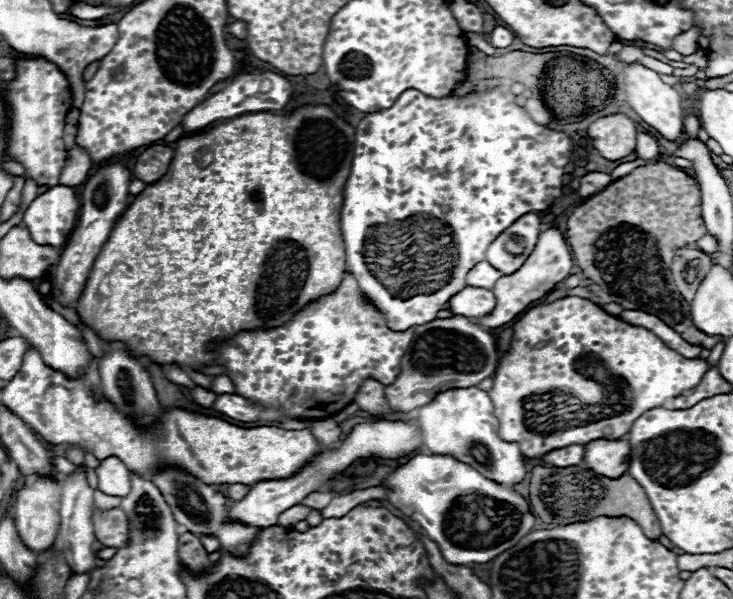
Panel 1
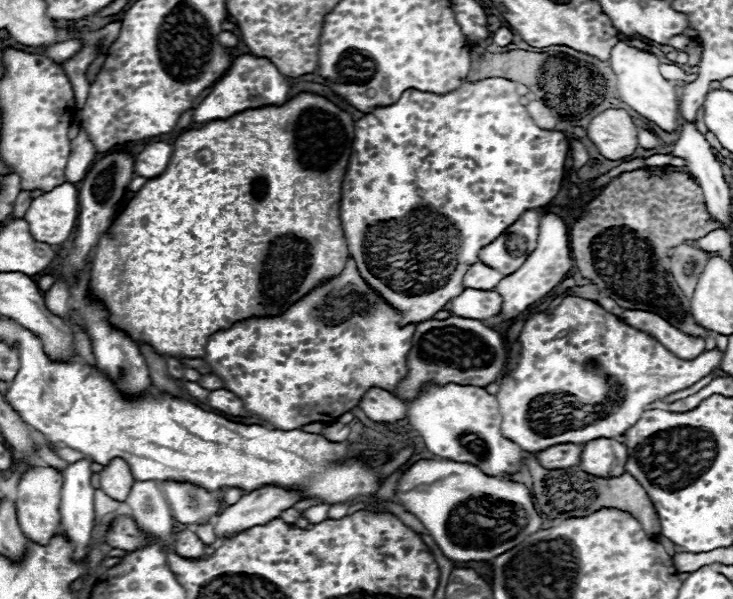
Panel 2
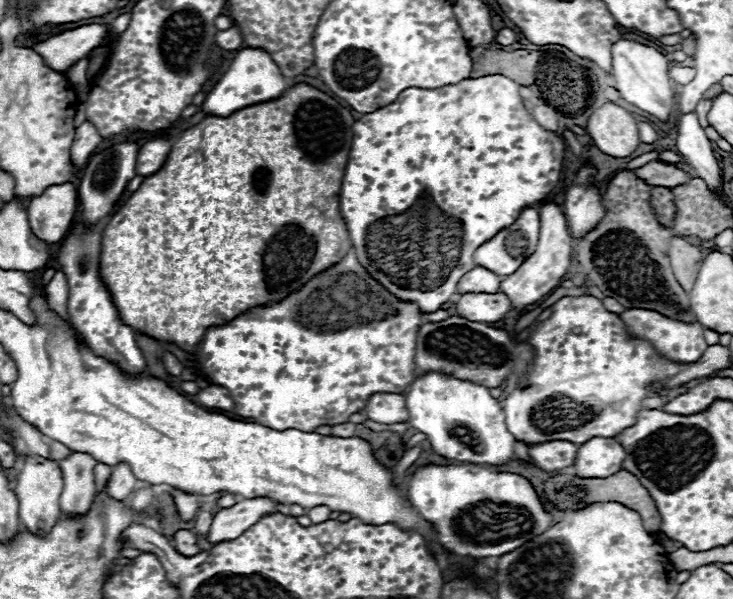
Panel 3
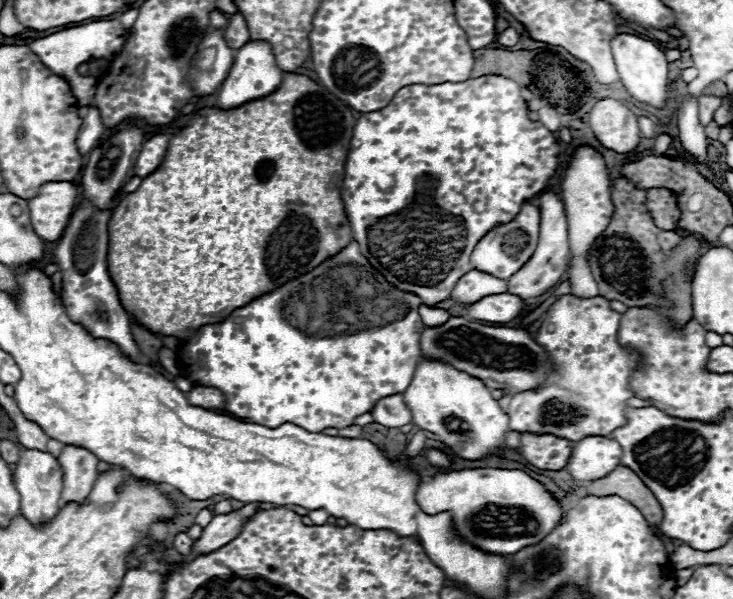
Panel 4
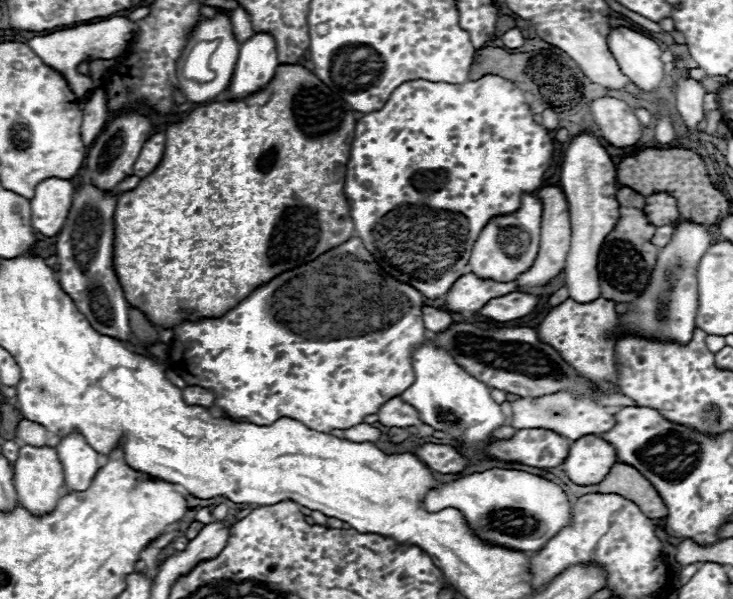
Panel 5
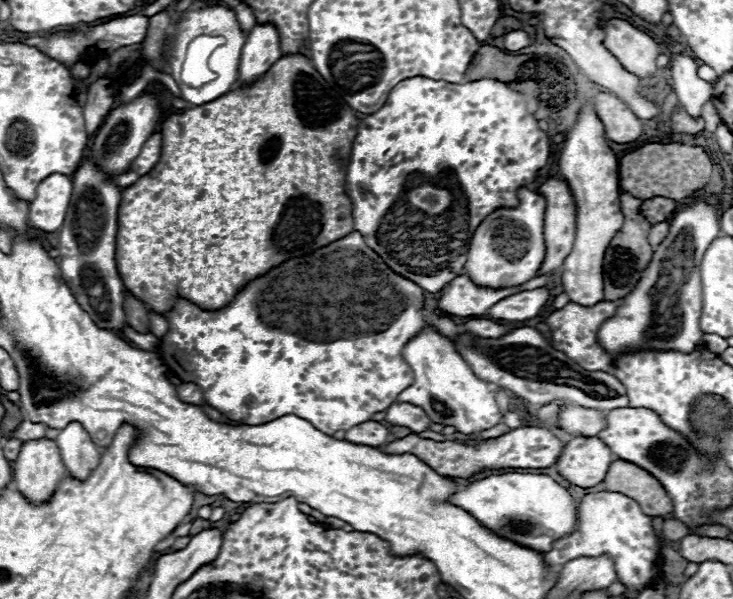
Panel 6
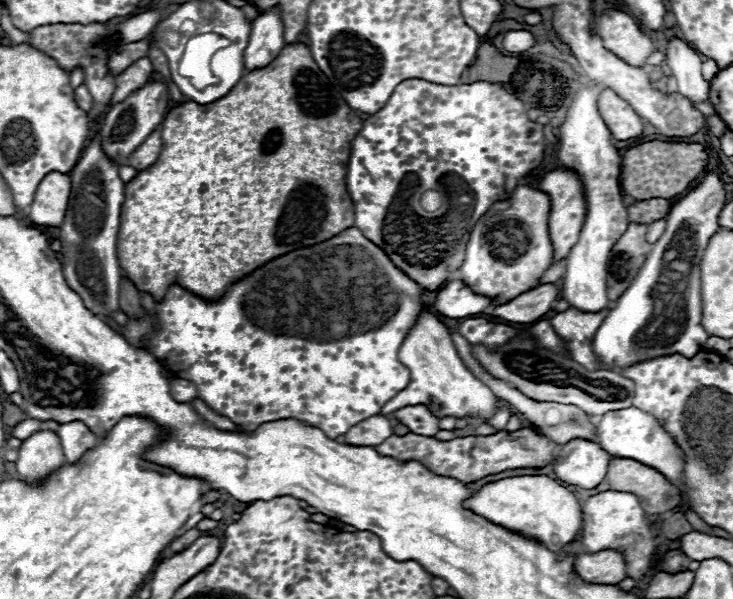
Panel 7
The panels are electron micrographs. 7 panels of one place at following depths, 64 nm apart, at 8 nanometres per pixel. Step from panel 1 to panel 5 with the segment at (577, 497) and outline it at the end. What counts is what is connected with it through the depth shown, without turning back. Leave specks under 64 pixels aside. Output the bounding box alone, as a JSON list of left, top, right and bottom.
[594,462,668,520]

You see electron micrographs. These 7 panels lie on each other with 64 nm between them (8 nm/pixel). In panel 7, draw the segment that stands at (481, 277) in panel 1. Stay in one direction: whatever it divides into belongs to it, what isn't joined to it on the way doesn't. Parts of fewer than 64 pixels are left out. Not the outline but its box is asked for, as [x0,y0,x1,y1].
[434,260,566,318]

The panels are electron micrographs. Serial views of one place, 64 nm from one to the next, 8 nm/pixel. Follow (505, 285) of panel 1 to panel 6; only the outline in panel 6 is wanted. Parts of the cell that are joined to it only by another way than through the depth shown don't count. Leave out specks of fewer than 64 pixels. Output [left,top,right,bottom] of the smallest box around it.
[538,176,576,274]

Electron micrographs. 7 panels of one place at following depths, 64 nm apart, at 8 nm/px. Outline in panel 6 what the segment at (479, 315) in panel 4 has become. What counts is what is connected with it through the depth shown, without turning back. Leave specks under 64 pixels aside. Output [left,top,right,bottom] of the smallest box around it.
[486,288,550,322]

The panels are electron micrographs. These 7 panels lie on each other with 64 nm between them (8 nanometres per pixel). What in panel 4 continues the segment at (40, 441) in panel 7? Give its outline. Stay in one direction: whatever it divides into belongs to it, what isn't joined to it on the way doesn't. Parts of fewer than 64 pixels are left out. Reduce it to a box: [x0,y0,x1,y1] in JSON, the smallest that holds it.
[14,448,64,524]

